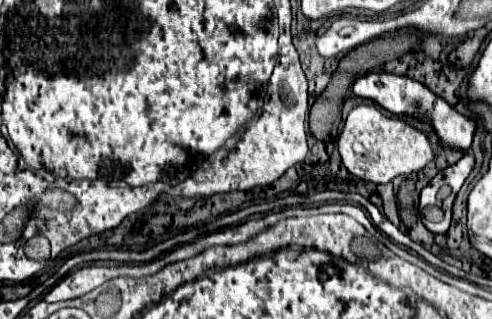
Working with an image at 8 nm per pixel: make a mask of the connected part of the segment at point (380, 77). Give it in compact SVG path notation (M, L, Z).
M366 74L366 76L360 76L354 82L352 88L354 88L356 96L372 100L372 102L380 104L384 110L392 112L392 114L398 114L398 116L404 114L404 116L412 116L412 118L418 118L418 120L426 120L428 124L432 124L434 132L438 134L438 142L444 148L464 152L472 144L476 124L472 120L464 118L462 114L458 114L452 106L448 106L448 102L436 100L437 97L432 91L424 84L412 80L412 78L396 76L396 74Z

